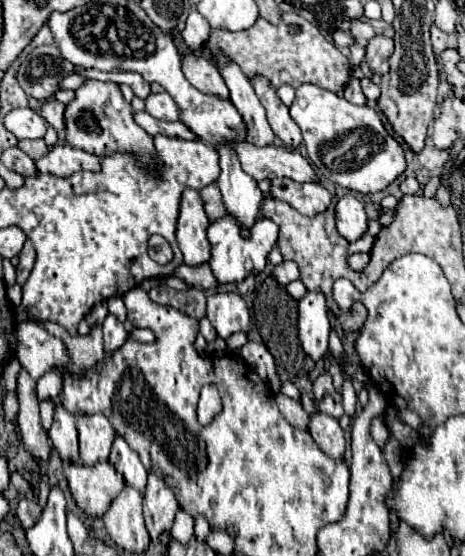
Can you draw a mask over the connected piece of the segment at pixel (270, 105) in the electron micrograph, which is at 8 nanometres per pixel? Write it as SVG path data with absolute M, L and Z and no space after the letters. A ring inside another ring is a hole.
M261 74L253 76L251 84L255 88L259 102L263 104L263 108L267 112L267 120L269 120L273 132L283 140L283 144L287 148L297 148L301 144L301 130L295 124L295 120L289 116L289 110L277 96L277 90Z

